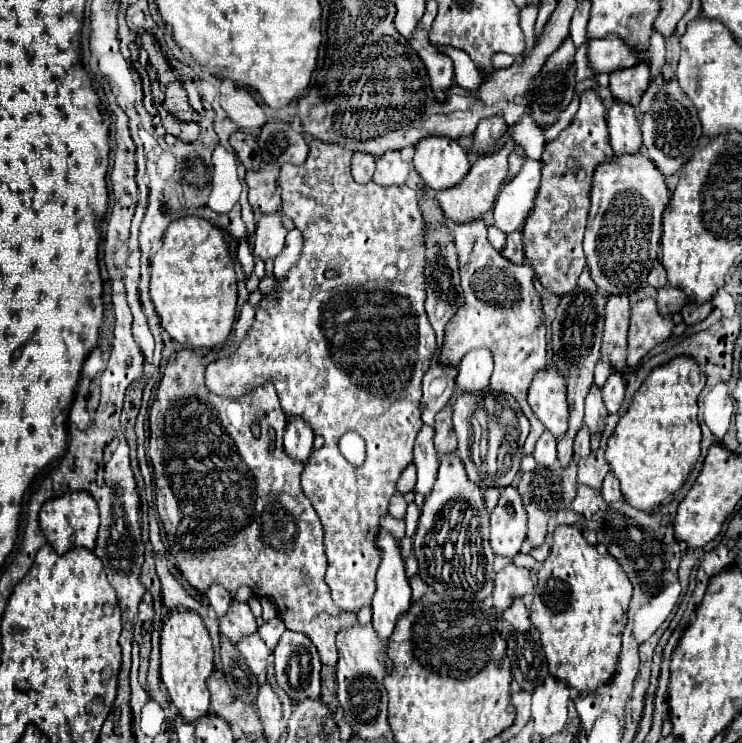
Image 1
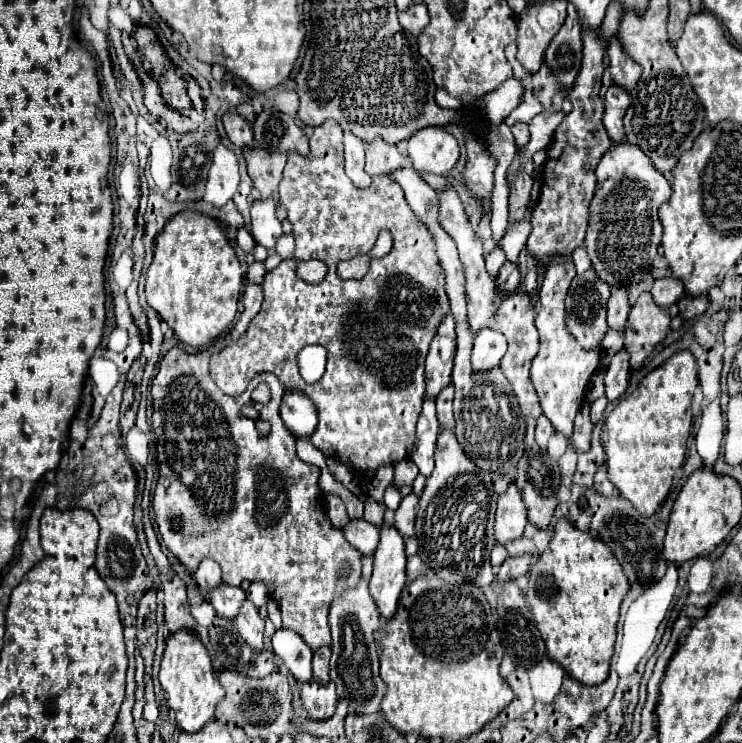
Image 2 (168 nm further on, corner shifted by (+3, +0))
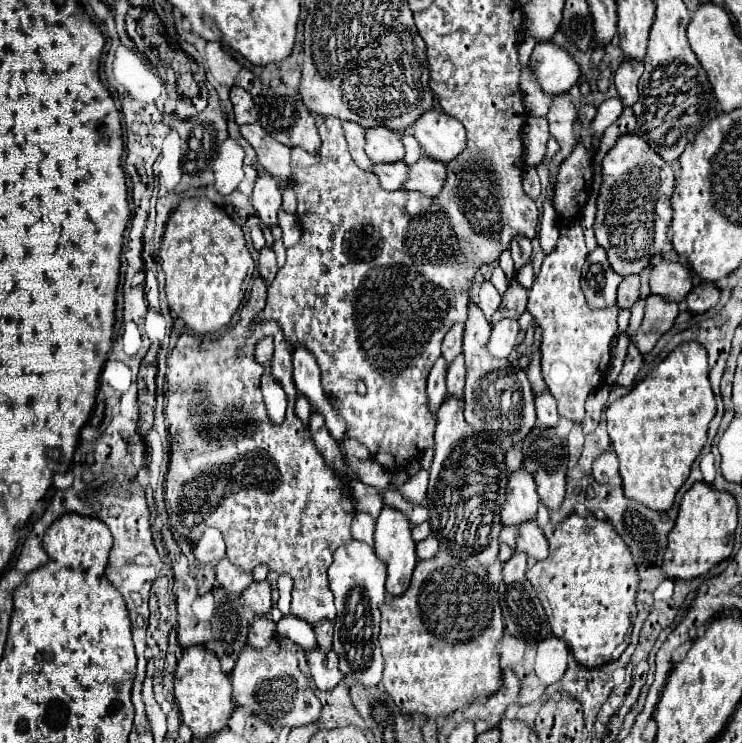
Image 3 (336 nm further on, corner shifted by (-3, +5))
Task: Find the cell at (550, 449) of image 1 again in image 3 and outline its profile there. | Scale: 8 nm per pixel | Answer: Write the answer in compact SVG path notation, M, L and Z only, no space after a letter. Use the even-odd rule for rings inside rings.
M543 390L537 398L535 398L535 406L537 406L537 420L543 426L557 426L559 414L557 414L557 404L553 394L549 394L549 390Z

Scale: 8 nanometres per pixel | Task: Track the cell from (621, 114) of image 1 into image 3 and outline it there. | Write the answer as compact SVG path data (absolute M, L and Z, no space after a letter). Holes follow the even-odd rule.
M623 60L621 66L617 68L613 82L617 86L617 92L623 100L623 106L633 106L639 98L637 94L637 82L643 74L643 62L635 62L635 60Z

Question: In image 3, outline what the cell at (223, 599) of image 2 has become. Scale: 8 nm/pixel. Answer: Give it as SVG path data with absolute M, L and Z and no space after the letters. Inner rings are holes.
M223 558L215 566L215 570L217 570L219 586L223 586L231 594L241 594L251 584L251 580L253 580L251 572L245 572L239 566L233 566L233 562L229 562L227 558Z

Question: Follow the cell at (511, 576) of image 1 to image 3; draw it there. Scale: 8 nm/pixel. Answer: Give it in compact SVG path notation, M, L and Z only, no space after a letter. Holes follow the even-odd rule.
M535 520L521 524L517 530L517 552L525 552L531 562L543 560L549 554L549 544Z

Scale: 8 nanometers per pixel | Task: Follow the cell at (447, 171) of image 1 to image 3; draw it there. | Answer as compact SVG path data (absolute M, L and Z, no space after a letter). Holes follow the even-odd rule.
M431 108L413 124L413 134L423 152L439 162L451 162L465 148L465 128L443 110Z

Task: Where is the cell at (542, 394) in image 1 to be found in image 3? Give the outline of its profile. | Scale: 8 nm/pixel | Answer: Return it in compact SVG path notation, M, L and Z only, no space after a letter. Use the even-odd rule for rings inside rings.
M577 220L561 224L557 246L545 256L539 276L529 290L527 310L543 330L541 342L541 370L543 380L551 394L557 398L559 414L567 420L581 422L585 418L587 396L605 380L605 368L609 366L611 340L619 334L617 306L605 310L589 308L579 278L581 266L587 258L583 230Z

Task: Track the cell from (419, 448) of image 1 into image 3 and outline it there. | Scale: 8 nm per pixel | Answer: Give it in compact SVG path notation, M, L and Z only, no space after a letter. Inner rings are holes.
M439 358L429 374L429 382L427 382L427 394L429 394L429 408L435 414L441 406L441 402L447 396L447 388L445 388L445 374L447 374L447 362L445 358Z

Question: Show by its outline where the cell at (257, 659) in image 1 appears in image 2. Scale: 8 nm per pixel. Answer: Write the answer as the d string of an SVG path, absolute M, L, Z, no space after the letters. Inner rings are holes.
M249 601L241 607L239 615L235 617L235 625L239 629L239 635L245 639L245 643L255 651L261 653L265 643L263 643L263 619L257 613L257 607L251 605Z

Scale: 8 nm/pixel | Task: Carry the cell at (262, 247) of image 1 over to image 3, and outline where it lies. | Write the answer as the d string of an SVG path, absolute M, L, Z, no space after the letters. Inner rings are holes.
M259 172L259 178L251 194L251 202L253 202L253 208L257 210L257 216L267 226L277 224L277 210L281 208L281 192L277 188L277 180L271 174Z

